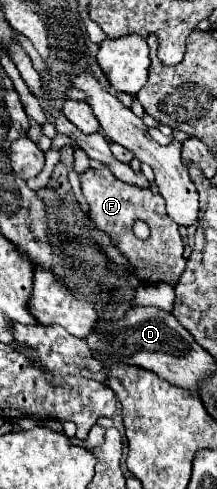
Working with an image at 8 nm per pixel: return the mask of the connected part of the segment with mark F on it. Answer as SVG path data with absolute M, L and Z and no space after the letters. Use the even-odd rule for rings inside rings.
M88 168L80 174L82 194L90 206L90 220L102 232L106 232L112 244L126 256L132 274L136 274L142 282L164 282L170 286L178 284L186 268L186 260L182 256L184 244L178 232L178 224L168 216L164 200L160 194L152 194L150 188L138 188L134 184L126 184L118 180L108 168ZM136 218L142 218L150 224L150 238L138 240L132 232L132 224Z

